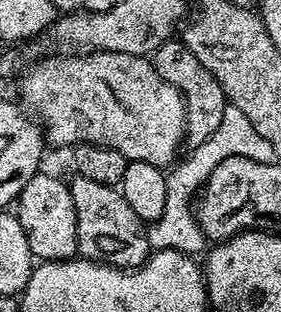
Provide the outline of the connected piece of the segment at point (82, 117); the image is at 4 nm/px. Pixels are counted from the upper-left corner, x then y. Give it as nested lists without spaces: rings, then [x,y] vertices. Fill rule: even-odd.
[[[105,50],[60,53],[64,54],[34,63],[20,78],[19,101],[25,111],[38,119],[44,137],[51,145],[53,142],[56,146],[67,148],[85,144],[105,146],[114,152],[122,152],[129,162],[145,162],[161,168],[171,167],[177,161],[176,153],[182,150],[186,128],[184,97],[178,88],[174,88],[174,84],[158,76],[147,57]]]

